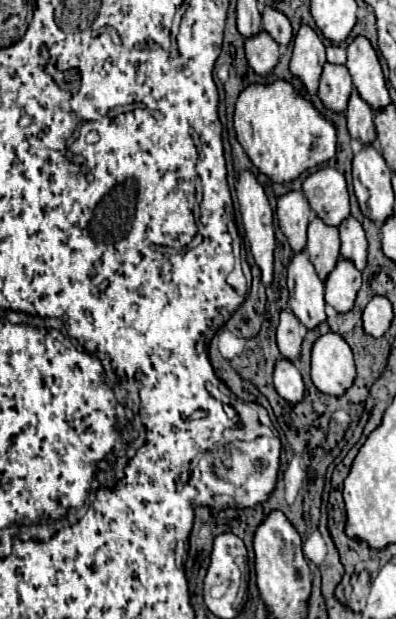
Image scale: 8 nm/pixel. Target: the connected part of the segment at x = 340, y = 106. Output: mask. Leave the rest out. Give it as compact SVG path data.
M326 63L318 89L318 97L322 99L324 107L334 113L344 113L348 107L350 93L352 93L352 79L346 65Z

